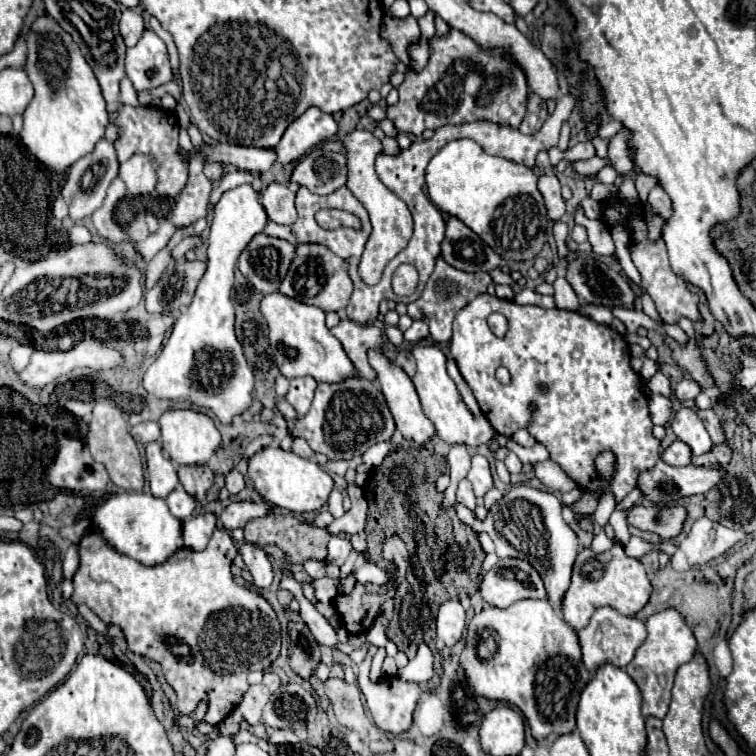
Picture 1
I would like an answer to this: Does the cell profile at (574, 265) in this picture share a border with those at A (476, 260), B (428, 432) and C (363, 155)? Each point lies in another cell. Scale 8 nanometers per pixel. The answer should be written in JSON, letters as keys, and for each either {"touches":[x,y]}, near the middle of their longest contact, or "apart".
{"A":"apart","B":"apart","C":"apart"}

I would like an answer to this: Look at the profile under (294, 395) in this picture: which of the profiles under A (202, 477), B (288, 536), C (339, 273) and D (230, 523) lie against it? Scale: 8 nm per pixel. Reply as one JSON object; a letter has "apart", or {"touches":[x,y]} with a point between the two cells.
{"A":"apart","B":"apart","C":"apart","D":"apart"}

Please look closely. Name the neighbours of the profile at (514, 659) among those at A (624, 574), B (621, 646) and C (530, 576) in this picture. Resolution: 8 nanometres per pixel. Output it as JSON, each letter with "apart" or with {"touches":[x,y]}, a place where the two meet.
{"A":{"touches":[567,623]},"B":{"touches":[581,654]},"C":{"touches":[515,602]}}

